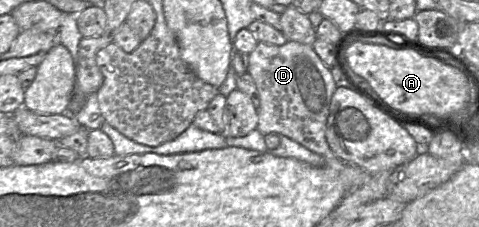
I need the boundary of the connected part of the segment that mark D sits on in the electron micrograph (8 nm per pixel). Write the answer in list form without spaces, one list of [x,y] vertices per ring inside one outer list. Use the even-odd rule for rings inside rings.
[[[287,41],[280,46],[258,42],[249,53],[247,72],[252,76],[259,93],[257,129],[261,134],[284,135],[319,154],[325,159],[325,164],[340,171],[340,177],[349,192],[368,182],[370,174],[340,160],[326,140],[330,101],[337,86],[330,68],[319,58],[313,46],[296,41]]]

